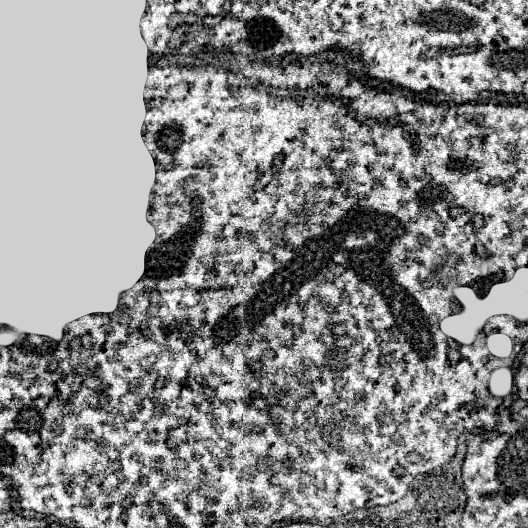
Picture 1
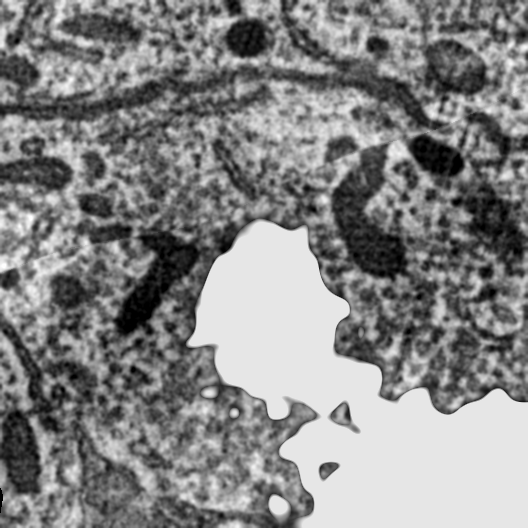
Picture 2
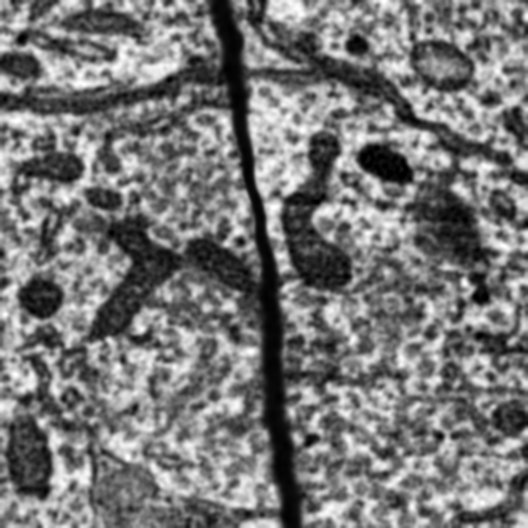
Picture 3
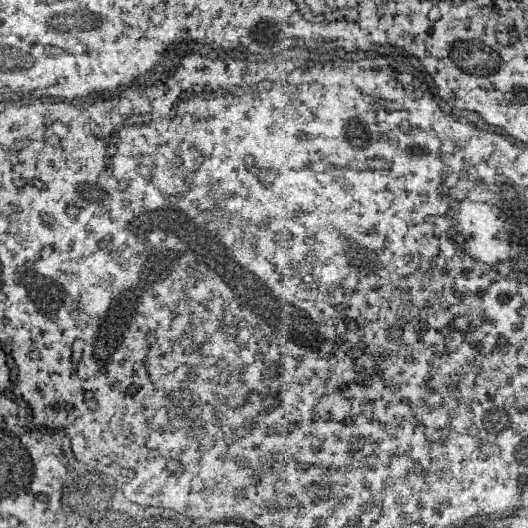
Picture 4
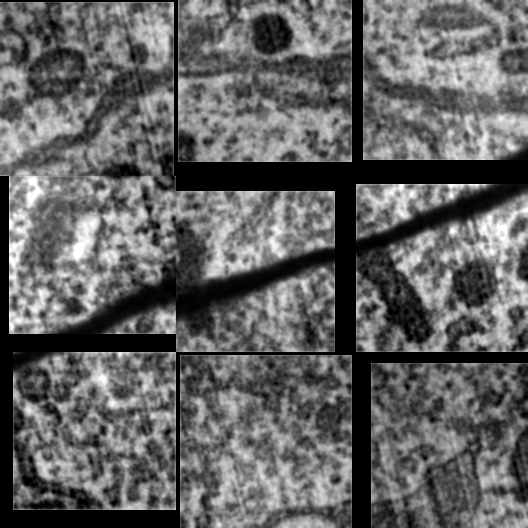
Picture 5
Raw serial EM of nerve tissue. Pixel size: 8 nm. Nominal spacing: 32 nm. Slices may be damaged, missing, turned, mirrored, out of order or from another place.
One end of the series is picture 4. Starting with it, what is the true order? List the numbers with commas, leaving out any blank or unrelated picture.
4, 1, 5, 3, 2

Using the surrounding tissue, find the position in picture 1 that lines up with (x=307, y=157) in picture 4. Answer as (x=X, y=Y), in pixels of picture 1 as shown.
(x=220, y=157)

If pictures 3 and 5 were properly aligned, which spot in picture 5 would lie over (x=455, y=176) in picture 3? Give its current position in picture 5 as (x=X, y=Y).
(x=59, y=176)

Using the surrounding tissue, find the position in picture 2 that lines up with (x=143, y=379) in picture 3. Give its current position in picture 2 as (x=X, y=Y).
(x=126, y=380)

